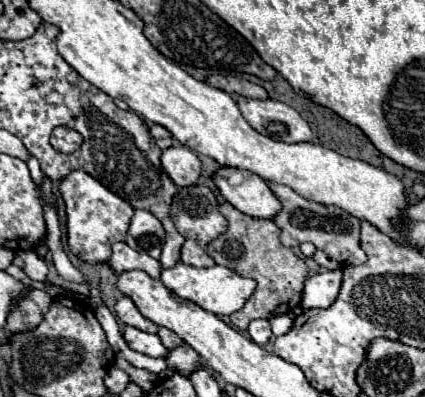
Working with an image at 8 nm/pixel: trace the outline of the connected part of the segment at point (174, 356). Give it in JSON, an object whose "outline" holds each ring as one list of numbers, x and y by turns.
{"outline":[[186,344,170,350,166,358,168,358,168,364,172,368,178,368,180,374,188,374,190,370,196,370,196,368,202,366,199,355,194,352,193,348,186,346]]}

